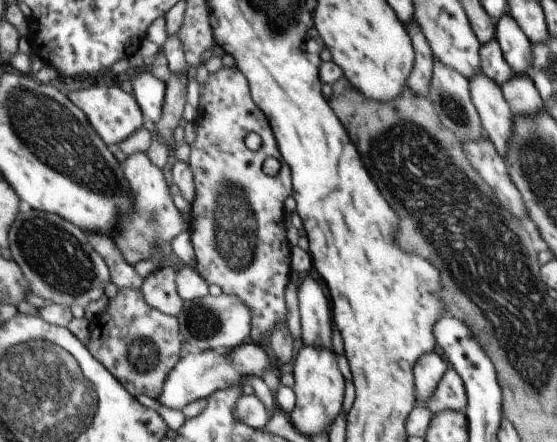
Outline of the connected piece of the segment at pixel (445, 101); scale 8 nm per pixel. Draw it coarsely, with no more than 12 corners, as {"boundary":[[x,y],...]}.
{"boundary":[[433,60],[427,98],[461,142],[486,136],[467,77]]}

